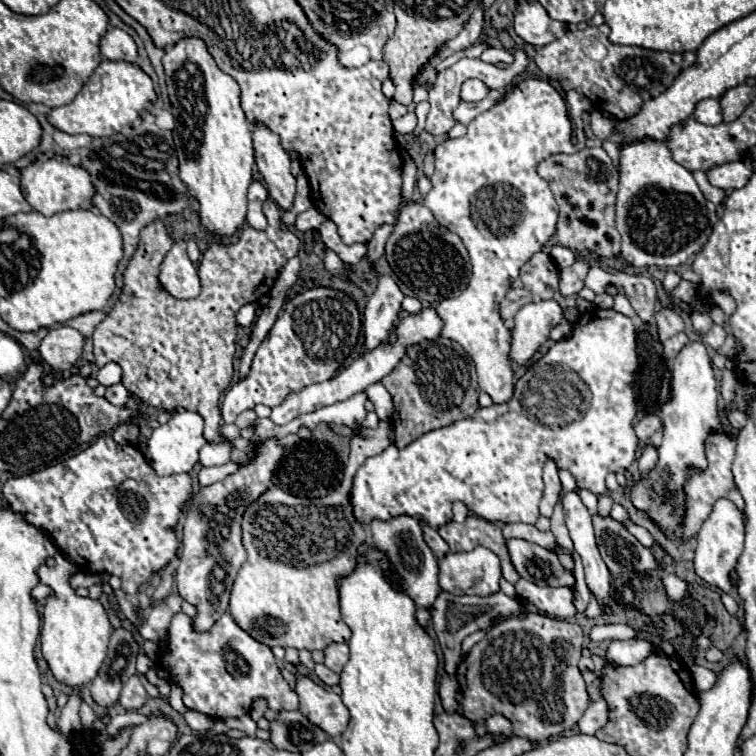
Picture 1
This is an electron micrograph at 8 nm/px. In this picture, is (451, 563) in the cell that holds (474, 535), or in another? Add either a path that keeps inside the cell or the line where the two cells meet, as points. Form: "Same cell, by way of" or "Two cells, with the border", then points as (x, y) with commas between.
Two cells, with the border (450, 552), (472, 551), (475, 547), (483, 546), (491, 549), (500, 558)

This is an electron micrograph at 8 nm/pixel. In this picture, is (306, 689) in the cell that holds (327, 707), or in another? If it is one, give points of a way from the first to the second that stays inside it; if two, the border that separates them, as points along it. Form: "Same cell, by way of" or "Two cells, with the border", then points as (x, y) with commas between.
Same cell, by way of (316, 703)

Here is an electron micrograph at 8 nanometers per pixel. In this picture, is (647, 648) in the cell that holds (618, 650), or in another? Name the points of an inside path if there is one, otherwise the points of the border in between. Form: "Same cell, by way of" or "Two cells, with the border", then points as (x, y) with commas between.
Same cell, by way of (632, 649)

